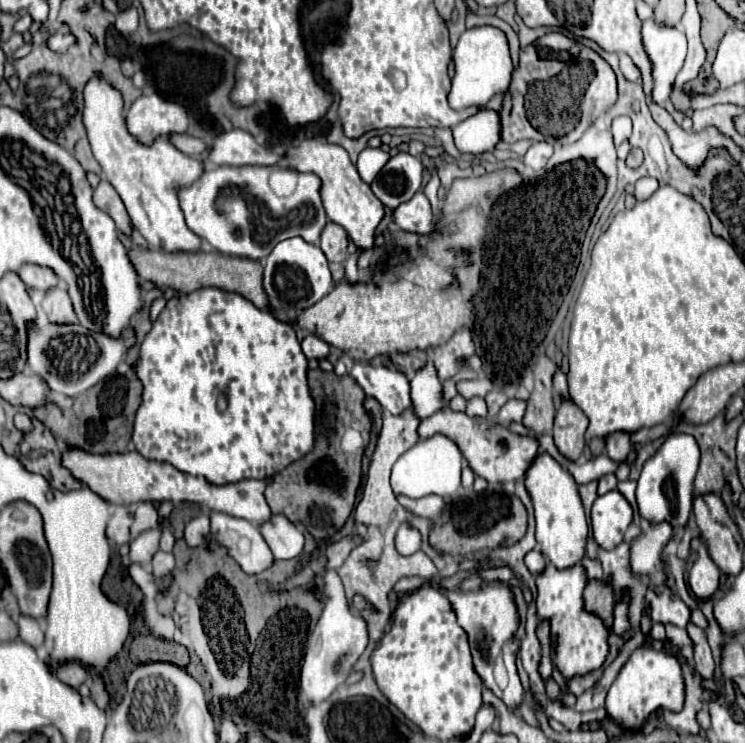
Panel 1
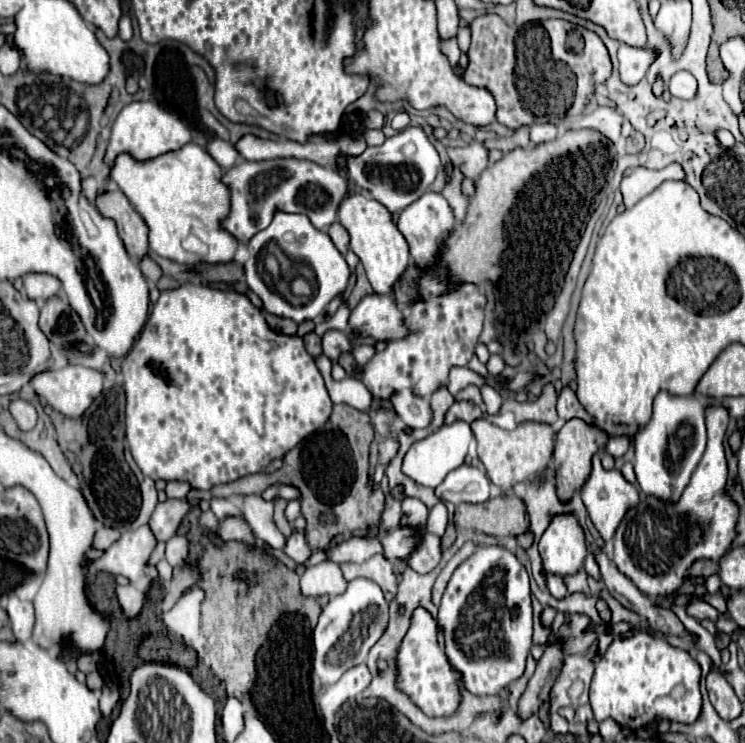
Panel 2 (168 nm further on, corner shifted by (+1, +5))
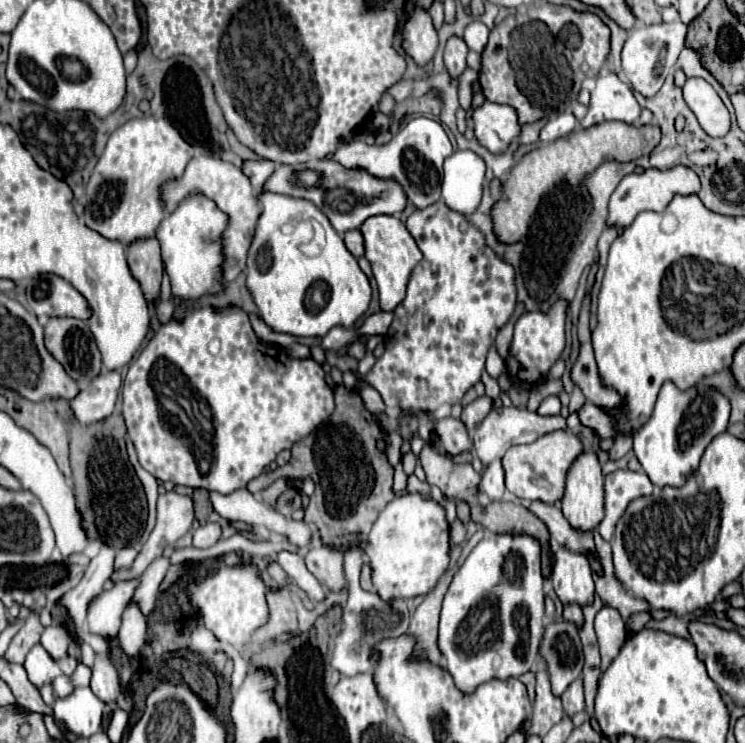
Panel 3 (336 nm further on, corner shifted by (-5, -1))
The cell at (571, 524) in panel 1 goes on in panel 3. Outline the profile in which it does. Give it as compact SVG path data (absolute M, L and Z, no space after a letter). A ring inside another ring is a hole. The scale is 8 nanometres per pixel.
M560 548L554 554L552 580L554 580L554 590L562 600L562 604L576 602L584 606L584 604L590 604L594 598L592 570L586 554Z

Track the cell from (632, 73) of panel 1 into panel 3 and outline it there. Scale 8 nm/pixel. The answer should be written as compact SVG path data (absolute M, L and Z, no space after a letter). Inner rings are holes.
M676 20L672 24L654 24L654 26L640 26L640 28L632 28L630 36L624 44L622 50L622 70L628 78L628 82L632 84L632 88L636 92L640 92L642 96L652 96L660 90L664 78L668 76L668 72L674 68L680 50L684 48L684 40L686 40L686 26Z

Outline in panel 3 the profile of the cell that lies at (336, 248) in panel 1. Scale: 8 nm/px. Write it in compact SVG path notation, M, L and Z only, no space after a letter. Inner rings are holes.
M348 230L344 234L344 244L354 258L364 256L364 240L362 240L362 234L358 230Z

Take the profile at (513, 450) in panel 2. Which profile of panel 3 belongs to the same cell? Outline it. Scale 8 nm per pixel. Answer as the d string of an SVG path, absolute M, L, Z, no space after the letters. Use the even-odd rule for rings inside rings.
M554 430L550 434L540 436L532 444L512 446L504 458L502 468L506 476L506 490L510 490L520 500L540 500L546 504L554 504L564 496L564 480L570 464L582 452L582 442L568 430Z

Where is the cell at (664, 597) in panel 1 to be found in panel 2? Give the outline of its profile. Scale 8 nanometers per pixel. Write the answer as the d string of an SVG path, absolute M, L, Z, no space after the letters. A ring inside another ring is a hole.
M696 600L696 602L692 602L692 604L688 606L688 614L694 616L696 620L704 620L704 618L708 618L708 620L712 620L712 622L716 622L718 618L724 616L722 612L718 612L714 606L710 606L710 604L704 602L704 600Z

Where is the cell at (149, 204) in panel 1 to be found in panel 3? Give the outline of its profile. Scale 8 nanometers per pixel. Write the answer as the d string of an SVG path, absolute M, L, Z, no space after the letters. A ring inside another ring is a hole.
M202 152L188 162L188 168L180 180L172 178L172 180L164 182L164 186L160 186L160 202L164 206L164 212L166 214L174 212L178 208L178 204L182 200L190 198L192 194L202 194L202 196L210 198L228 216L226 230L220 236L222 252L224 252L222 278L224 278L224 282L232 282L246 266L246 252L248 252L248 246L252 242L254 226L256 226L258 216L260 216L260 204L258 204L258 198L254 196L252 184L248 182L248 178L242 174L242 170L238 166L220 160L212 152Z

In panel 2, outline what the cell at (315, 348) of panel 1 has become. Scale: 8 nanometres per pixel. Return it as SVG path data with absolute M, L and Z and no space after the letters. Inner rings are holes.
M328 330L322 338L322 348L324 348L324 354L330 358L330 360L338 360L338 356L342 352L350 352L352 350L352 344L348 340L346 334L342 334L340 330Z

